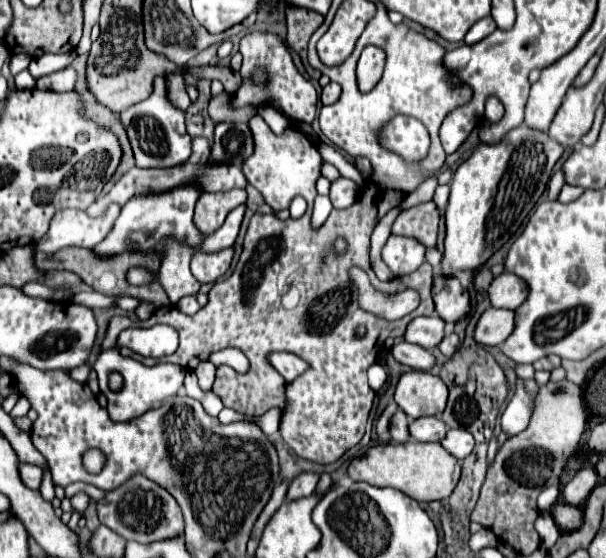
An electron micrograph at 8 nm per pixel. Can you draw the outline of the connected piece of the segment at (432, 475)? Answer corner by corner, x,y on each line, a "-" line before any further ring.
408,439
404,443
386,443
370,447
362,457
356,457
348,465
348,477
352,481
364,481
374,487
392,487
416,501
440,501
452,493
460,479
460,463
448,455
440,443
422,443

